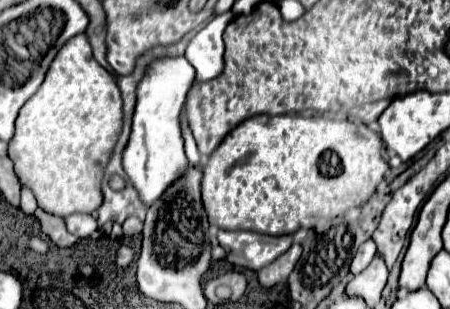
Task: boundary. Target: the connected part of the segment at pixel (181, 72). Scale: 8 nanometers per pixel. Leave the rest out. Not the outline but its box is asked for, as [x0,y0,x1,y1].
[122,56,196,206]

